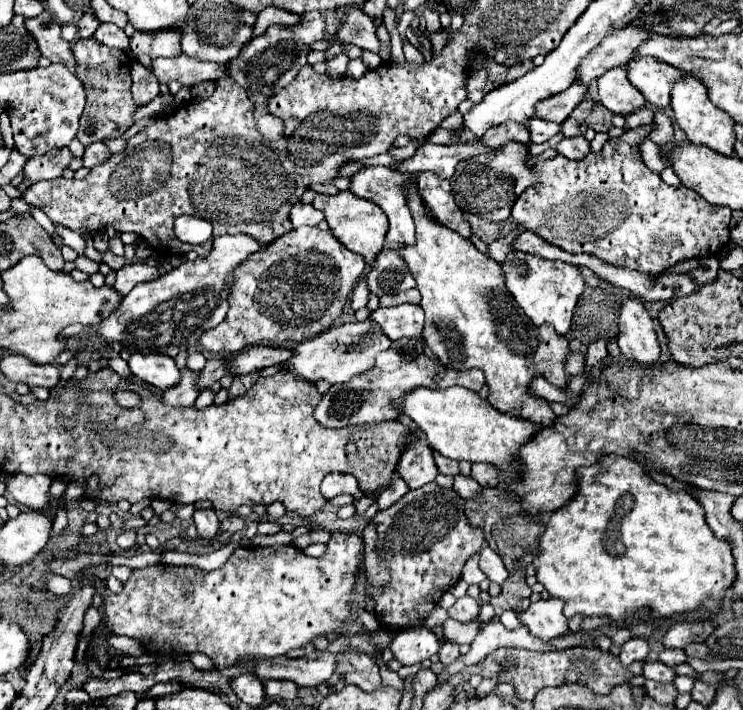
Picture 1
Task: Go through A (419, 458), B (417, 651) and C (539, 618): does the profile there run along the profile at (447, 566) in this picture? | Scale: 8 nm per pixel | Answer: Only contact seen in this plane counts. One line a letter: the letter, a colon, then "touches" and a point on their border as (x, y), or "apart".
A: touches (421, 486)
B: touches (408, 628)
C: apart

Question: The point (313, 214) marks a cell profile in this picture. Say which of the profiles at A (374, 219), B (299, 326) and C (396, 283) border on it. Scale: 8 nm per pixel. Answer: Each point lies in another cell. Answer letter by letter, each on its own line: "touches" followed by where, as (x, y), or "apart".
A: touches (318, 209)
B: touches (306, 225)
C: apart

